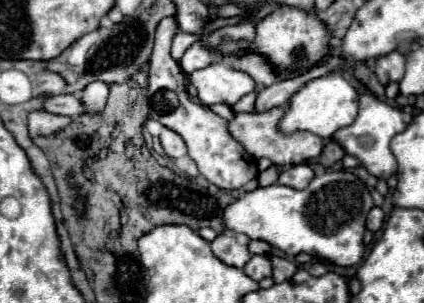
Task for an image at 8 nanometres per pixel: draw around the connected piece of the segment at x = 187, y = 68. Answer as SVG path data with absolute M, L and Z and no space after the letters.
M193 43L193 45L185 51L185 55L183 55L183 59L179 61L179 65L181 65L181 69L189 75L189 73L193 73L193 71L197 71L197 69L203 69L203 67L211 65L213 61L215 61L215 55L213 55L203 43Z

